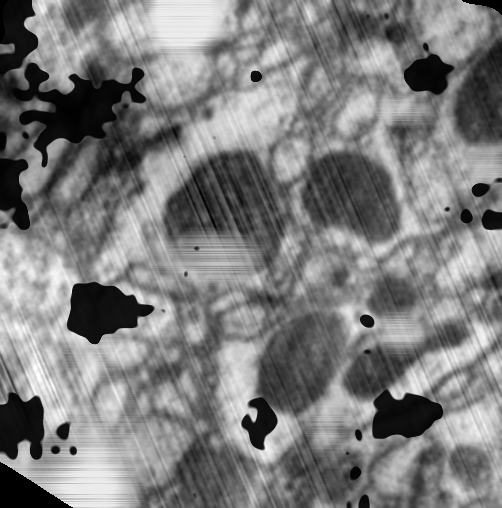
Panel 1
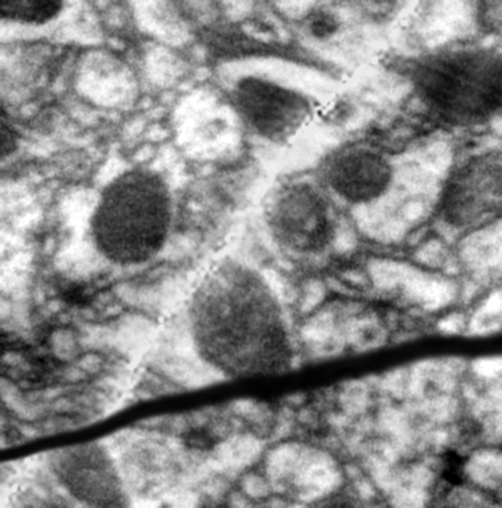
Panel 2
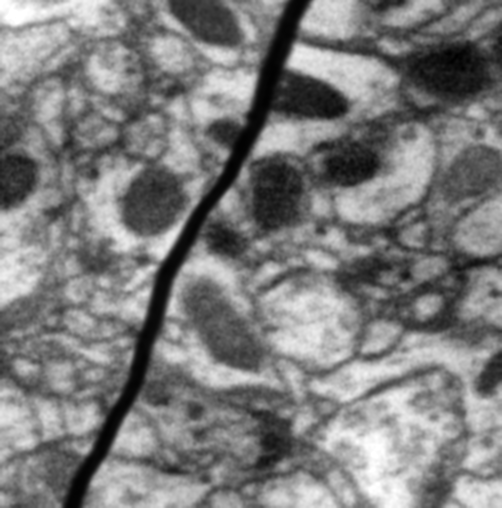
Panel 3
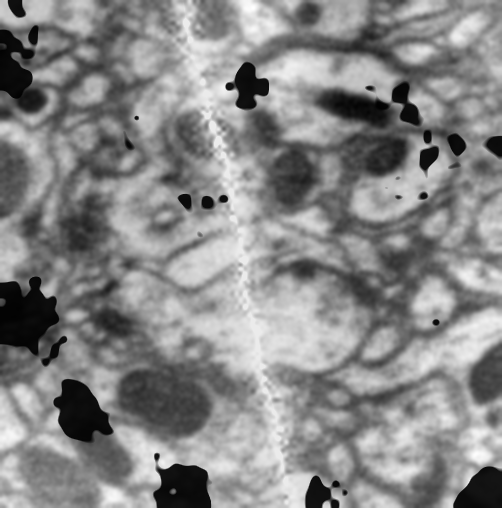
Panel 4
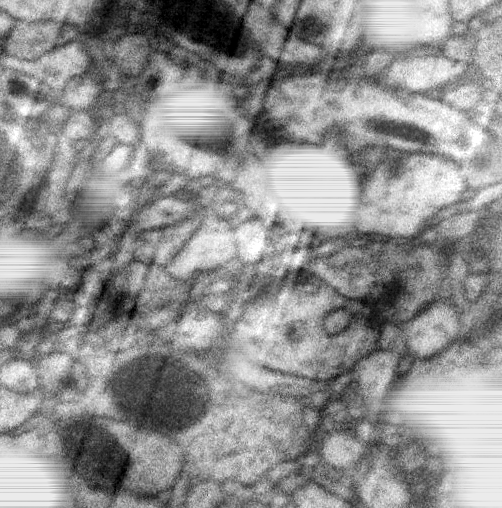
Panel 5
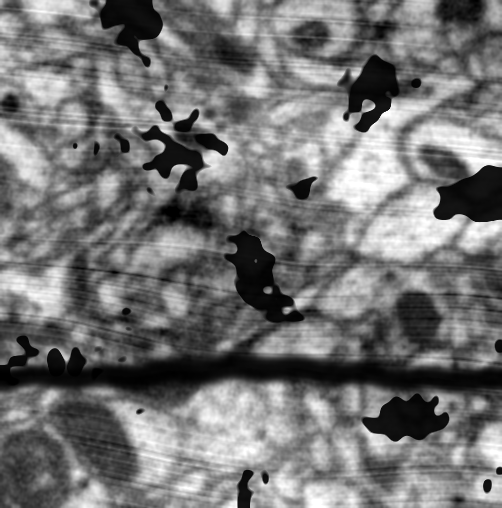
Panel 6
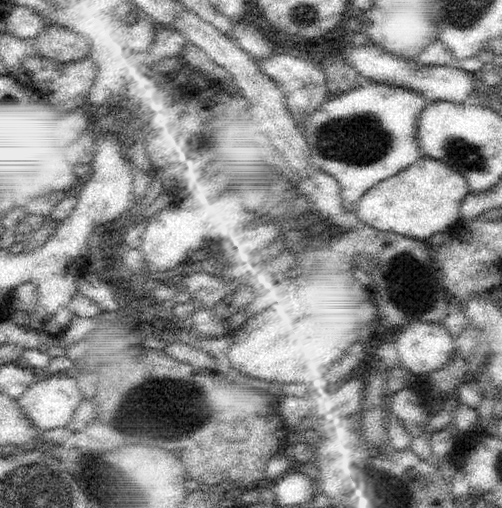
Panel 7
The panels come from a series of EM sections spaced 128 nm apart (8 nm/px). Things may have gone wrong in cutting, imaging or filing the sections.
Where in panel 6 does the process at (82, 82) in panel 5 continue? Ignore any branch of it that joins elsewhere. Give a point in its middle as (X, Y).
(76, 120)

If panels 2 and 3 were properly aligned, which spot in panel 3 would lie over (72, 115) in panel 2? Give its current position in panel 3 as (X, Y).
(89, 97)

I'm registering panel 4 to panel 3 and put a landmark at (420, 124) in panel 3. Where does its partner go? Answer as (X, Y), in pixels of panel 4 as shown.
(427, 117)

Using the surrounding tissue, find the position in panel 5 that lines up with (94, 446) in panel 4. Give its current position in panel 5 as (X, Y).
(92, 436)

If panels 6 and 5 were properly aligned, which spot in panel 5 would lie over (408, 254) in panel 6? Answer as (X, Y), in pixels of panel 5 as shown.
(408, 233)

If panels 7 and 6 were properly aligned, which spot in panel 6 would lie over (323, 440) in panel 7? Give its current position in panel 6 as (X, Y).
(315, 406)

